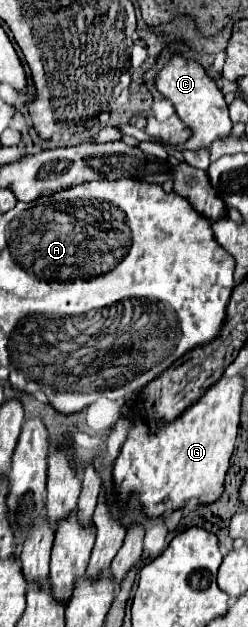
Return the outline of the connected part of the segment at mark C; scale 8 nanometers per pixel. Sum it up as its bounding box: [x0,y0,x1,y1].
[156,57,232,151]

